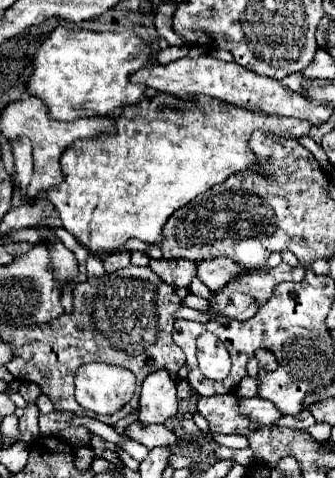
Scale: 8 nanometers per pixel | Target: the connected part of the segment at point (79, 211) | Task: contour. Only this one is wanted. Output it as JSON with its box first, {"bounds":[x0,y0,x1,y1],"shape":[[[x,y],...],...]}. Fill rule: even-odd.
{"bounds":[47,93,313,255],"shape":[[[159,93],[113,115],[115,135],[77,141],[61,155],[65,177],[59,185],[47,189],[47,199],[55,205],[63,227],[85,249],[95,255],[107,255],[121,249],[131,237],[159,243],[163,225],[175,209],[187,205],[215,183],[223,183],[227,177],[257,165],[249,149],[249,137],[255,129],[275,137],[301,139],[313,127],[307,121],[255,115],[205,96],[202,100],[201,109],[179,101],[175,101],[175,107],[167,107],[164,101],[169,97]]]}

